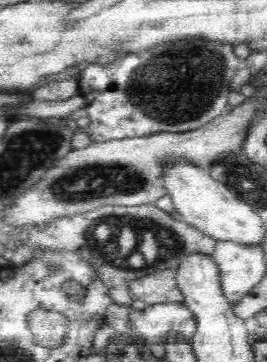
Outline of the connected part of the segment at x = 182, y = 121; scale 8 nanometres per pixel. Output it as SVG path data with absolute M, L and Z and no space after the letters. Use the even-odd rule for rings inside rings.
M183 40L175 44L158 45L151 53L125 56L118 64L110 66L88 65L79 74L78 94L87 98L87 117L91 120L84 129L92 142L123 137L147 136L158 132L180 133L198 129L229 108L227 102L232 92L231 79L243 60L235 56L231 45L207 41Z

